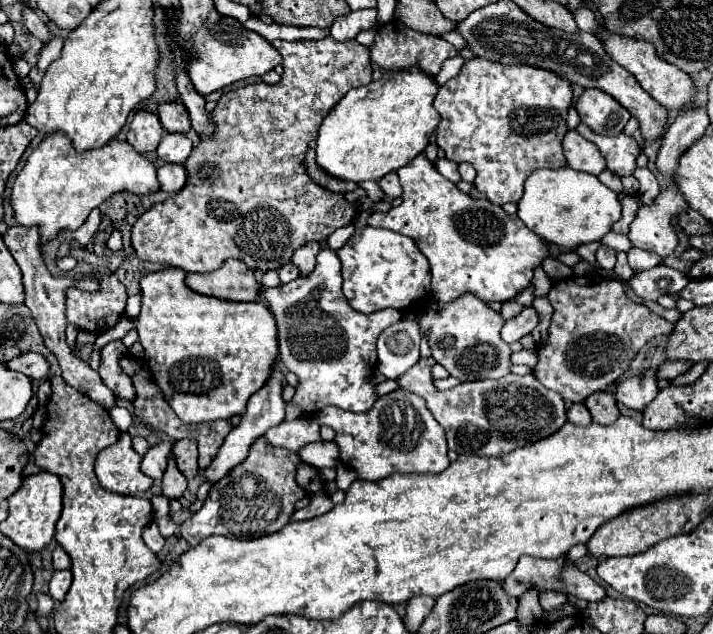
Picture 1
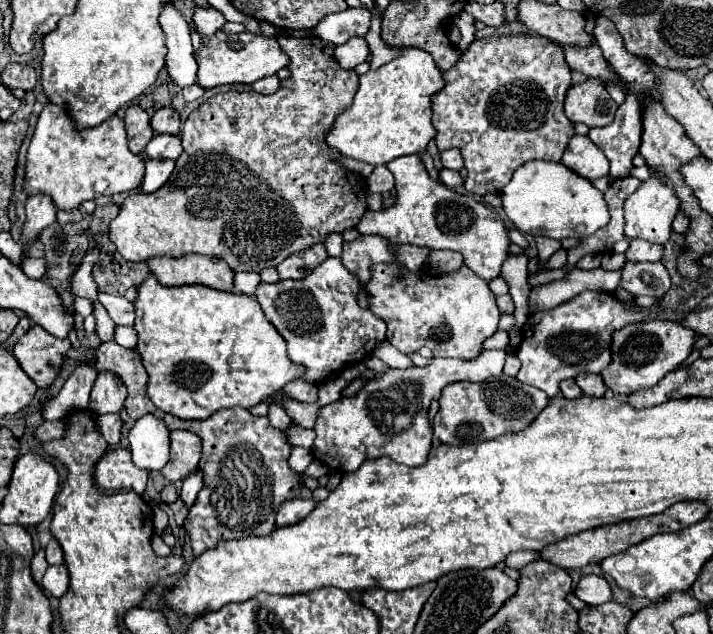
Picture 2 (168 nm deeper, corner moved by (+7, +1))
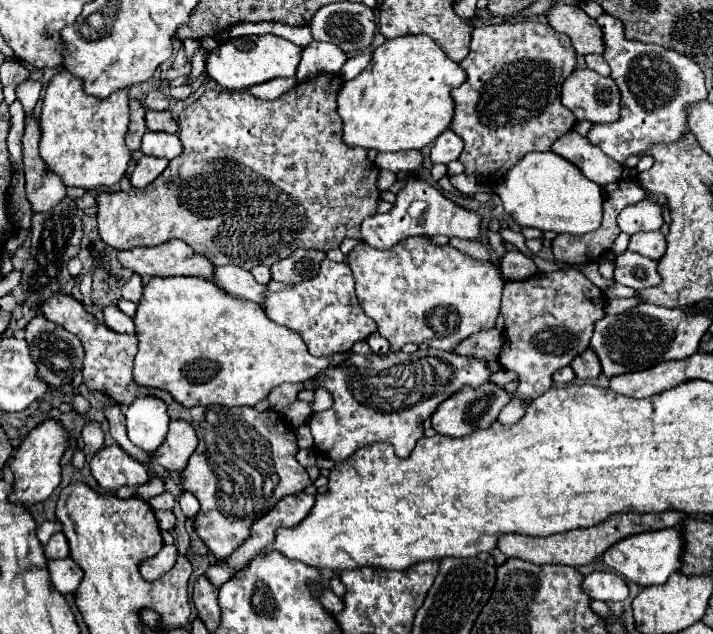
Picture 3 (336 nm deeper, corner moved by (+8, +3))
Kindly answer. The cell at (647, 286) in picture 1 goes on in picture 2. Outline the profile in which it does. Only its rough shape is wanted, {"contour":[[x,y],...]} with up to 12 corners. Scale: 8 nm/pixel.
{"contour":[[626,262],[620,288],[662,298],[670,274],[660,262]]}

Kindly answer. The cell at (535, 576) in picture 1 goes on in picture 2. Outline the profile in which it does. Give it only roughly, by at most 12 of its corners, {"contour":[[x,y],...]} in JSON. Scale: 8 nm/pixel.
{"contour":[[582,576],[576,594],[582,602],[598,606],[612,600],[602,576]]}

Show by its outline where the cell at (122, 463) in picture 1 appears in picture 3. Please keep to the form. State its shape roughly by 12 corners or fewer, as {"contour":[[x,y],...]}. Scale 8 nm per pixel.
{"contour":[[117,444],[89,462],[105,490],[137,488],[149,472]]}

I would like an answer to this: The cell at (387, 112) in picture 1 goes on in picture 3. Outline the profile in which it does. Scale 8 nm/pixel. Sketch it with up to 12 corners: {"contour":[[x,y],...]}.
{"contour":[[433,38],[385,40],[337,96],[343,142],[421,150],[465,70]]}

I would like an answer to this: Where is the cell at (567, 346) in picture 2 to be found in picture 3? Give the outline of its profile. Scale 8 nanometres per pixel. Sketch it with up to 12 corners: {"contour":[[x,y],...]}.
{"contour":[[579,270],[507,280],[499,422],[589,348],[605,298]]}

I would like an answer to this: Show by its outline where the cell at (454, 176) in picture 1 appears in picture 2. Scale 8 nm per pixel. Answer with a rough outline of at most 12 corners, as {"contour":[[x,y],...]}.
{"contour":[[440,170],[438,180],[448,188],[462,184],[460,174]]}

